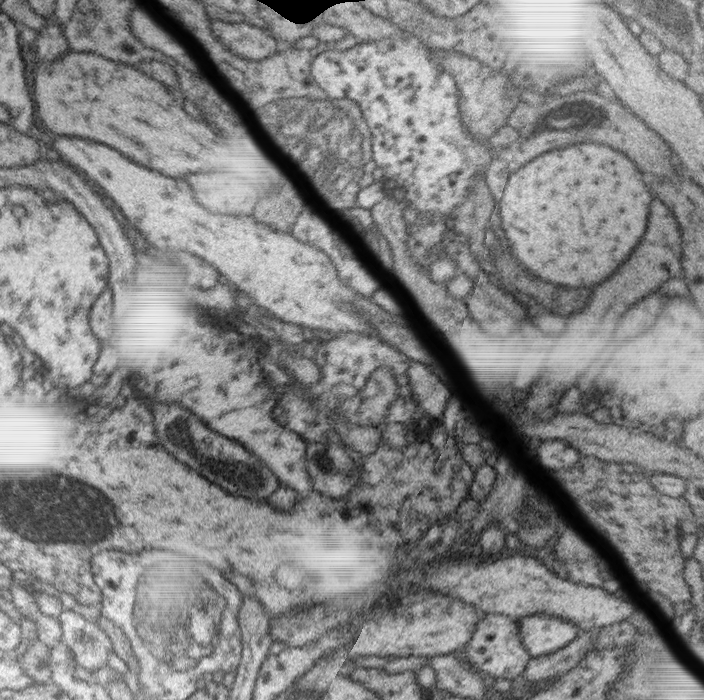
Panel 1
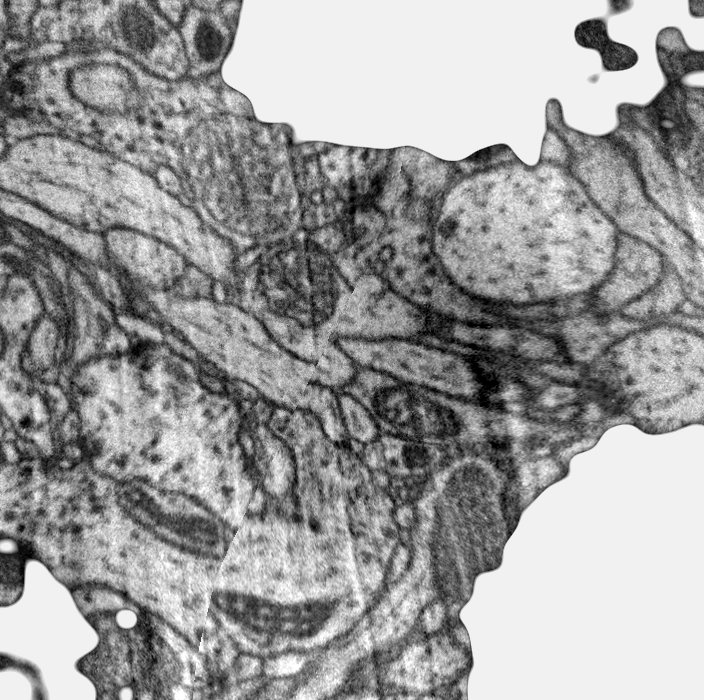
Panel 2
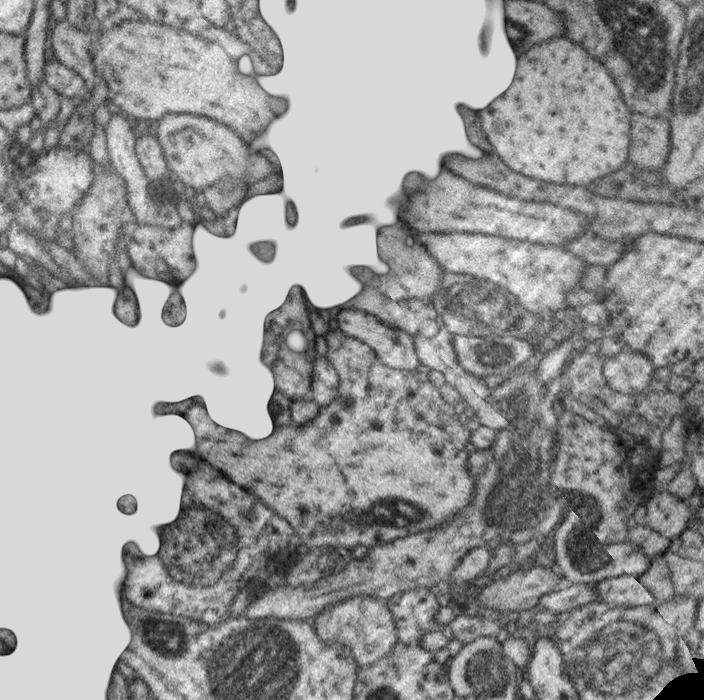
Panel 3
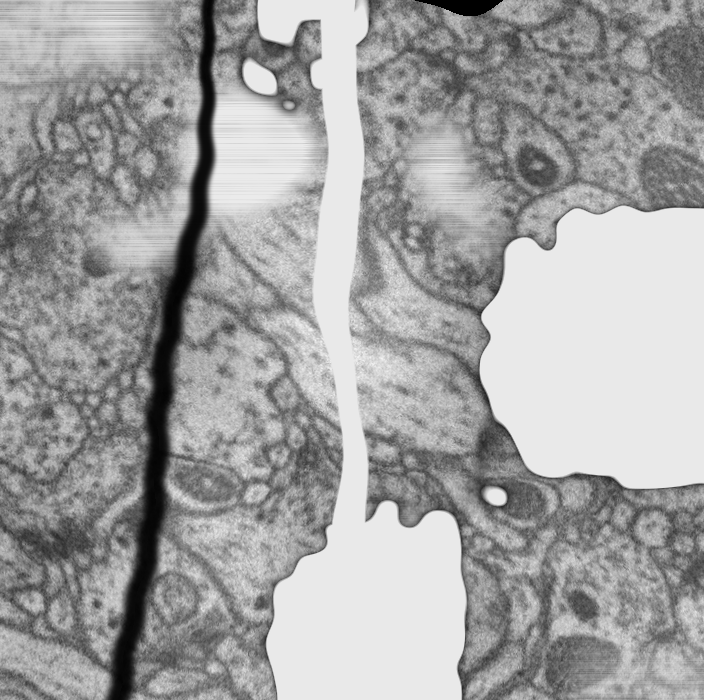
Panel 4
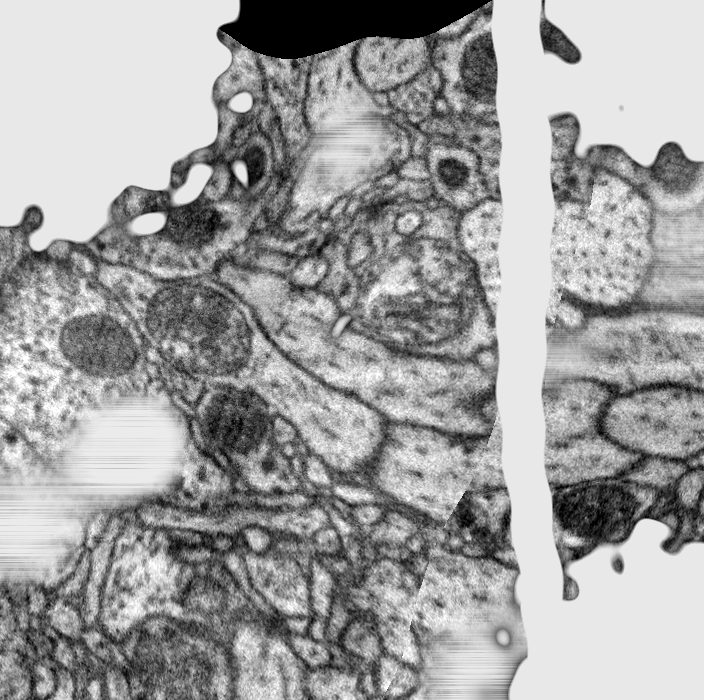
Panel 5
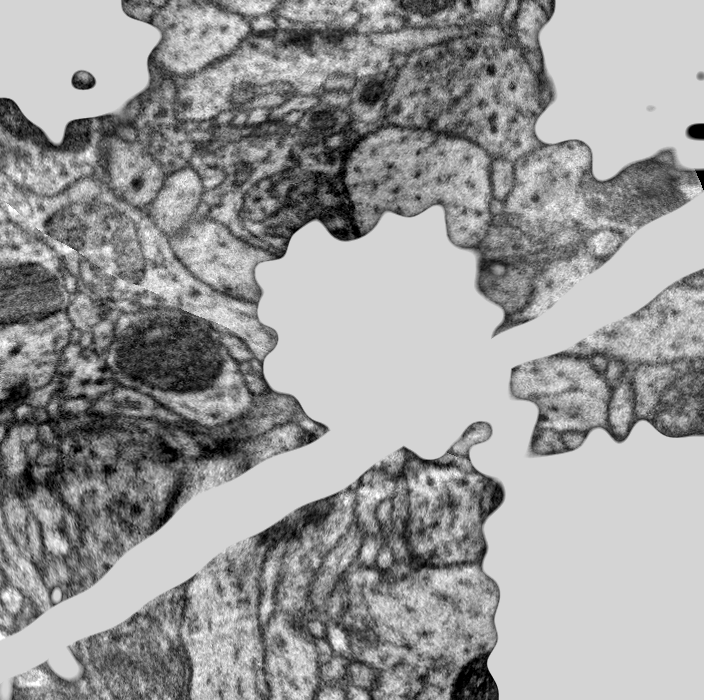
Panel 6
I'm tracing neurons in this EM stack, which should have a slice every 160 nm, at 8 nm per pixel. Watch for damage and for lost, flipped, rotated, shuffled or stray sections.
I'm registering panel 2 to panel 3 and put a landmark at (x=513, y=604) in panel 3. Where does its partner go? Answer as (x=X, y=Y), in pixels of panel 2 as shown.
(x=460, y=674)

